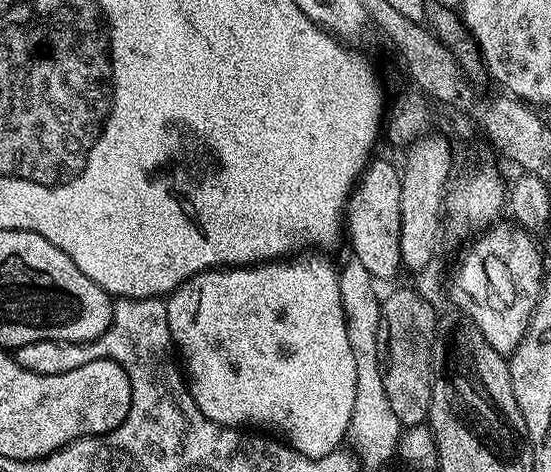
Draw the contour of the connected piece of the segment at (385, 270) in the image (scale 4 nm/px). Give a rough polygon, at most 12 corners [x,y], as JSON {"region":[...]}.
{"region":[[368,162],[348,195],[351,256],[377,282],[400,264],[400,175]]}

